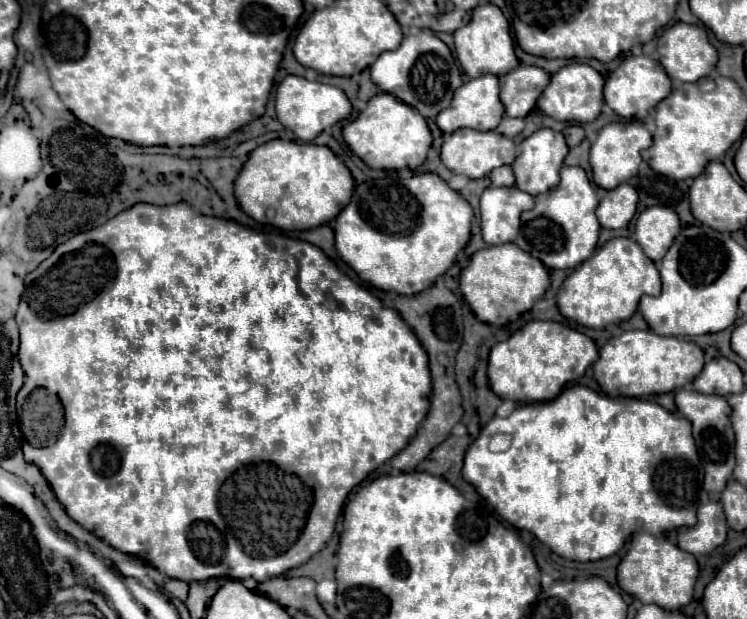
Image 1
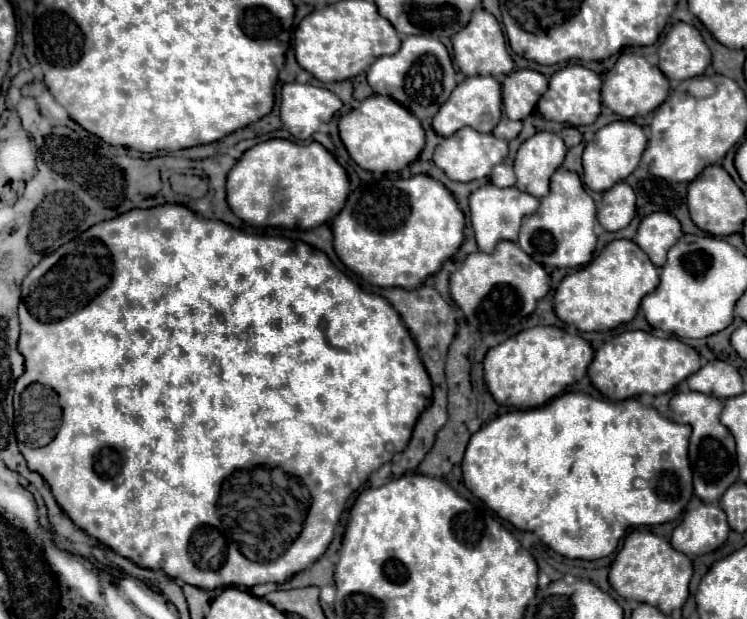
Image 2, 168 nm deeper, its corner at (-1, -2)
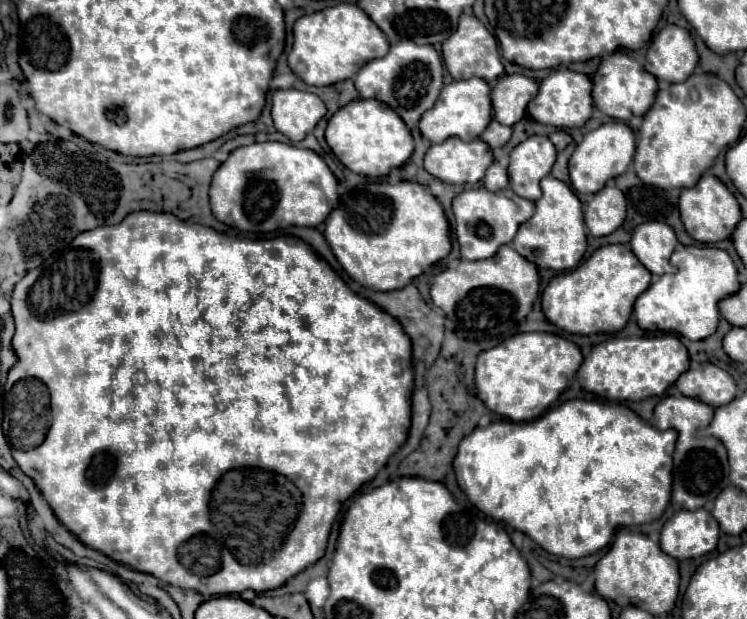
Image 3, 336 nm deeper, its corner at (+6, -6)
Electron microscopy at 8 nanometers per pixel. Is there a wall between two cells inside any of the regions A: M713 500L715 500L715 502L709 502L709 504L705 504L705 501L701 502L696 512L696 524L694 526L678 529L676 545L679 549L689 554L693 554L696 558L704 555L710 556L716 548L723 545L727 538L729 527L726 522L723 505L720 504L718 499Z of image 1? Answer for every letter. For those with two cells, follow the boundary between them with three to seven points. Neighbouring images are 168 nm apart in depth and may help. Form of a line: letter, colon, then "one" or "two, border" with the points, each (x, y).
A: one

